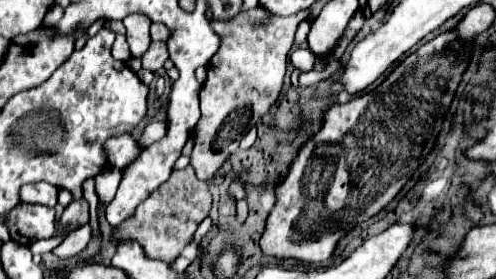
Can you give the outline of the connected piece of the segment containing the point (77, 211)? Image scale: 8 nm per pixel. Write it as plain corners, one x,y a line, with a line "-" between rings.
72,199
72,203
64,209
64,213
62,213
62,217
60,217
60,221
58,221
56,225
76,229
76,227
80,227
80,225
84,225
84,223
88,223
88,221
90,221
88,201
86,201
86,199
84,199
84,201

